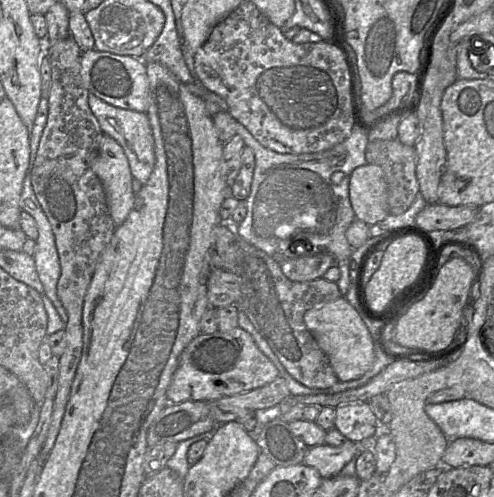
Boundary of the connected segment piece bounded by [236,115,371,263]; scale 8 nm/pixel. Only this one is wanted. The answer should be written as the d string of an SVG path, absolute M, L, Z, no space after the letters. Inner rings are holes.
M356 115L354 123L355 125L349 137L328 151L309 154L283 154L262 146L246 127L237 121L237 134L242 137L245 145L249 146L254 152L255 169L250 194L246 198L247 214L236 227L236 234L266 254L273 256L279 262L280 255L287 254L284 246L295 242L294 236L296 238L305 238L304 231L316 231L326 234L332 229L329 236L323 237L322 247L313 248L312 251L314 253L319 251L328 252L335 259L335 263L349 261L353 248L347 240L346 231L356 219L349 195L350 176L357 167L367 164L366 148L369 142L368 132L371 131L370 127L360 118L357 118ZM338 171L343 172L345 177L341 183L334 184L332 175Z

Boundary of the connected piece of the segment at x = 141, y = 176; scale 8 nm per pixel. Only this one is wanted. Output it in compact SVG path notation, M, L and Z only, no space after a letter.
M91 93L88 103L103 134L113 138L123 148L132 177L145 184L155 165L154 138L147 114L112 106Z

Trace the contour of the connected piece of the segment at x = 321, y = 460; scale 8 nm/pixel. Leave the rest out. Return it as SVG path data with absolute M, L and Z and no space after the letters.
M346 441L343 445L332 447L326 444L308 449L302 464L315 468L323 479L339 475L345 465L356 458L363 449L372 449L370 443Z

